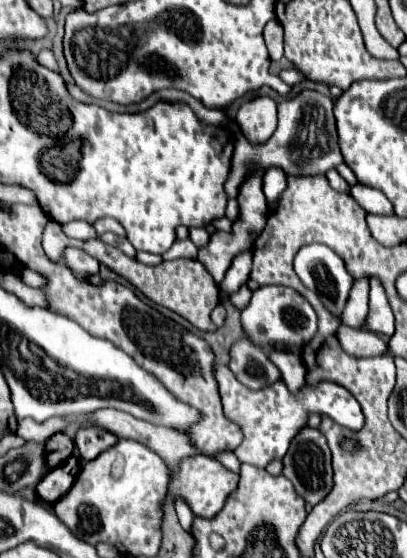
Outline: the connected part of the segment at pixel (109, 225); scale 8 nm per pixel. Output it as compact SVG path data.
M103 217L103 219L97 219L95 223L93 223L93 227L95 227L95 231L97 231L97 235L103 235L105 231L113 231L113 233L117 233L117 235L125 235L125 229L121 227L121 223L119 221L115 221L115 219L111 219L111 217Z

